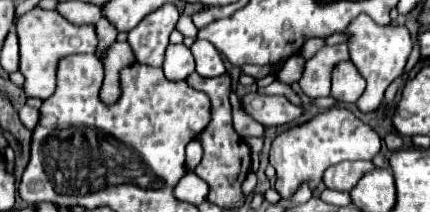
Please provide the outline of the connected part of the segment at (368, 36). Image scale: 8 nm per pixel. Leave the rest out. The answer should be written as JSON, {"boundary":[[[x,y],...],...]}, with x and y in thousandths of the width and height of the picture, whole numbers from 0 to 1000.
{"boundary":[[[853,75],[826,85],[812,113],[807,151],[816,160],[816,189],[812,189],[816,292],[826,302],[826,321],[835,321],[835,349],[853,387],[853,425],[830,472],[830,509],[844,538],[863,538],[863,528],[881,519],[881,500],[891,481],[891,453],[895,453],[895,425],[905,415],[905,396],[937,349],[937,321],[942,321],[947,274],[951,274],[956,226],[960,226],[960,189],[956,189],[956,160],[951,160],[951,142],[942,123],[937,132],[881,123]]]}

